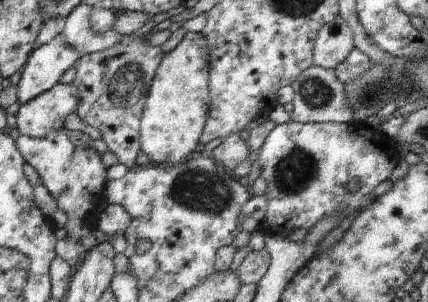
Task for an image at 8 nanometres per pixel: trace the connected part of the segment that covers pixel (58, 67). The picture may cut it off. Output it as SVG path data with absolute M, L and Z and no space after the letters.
M58 35L54 41L50 41L44 47L38 47L28 65L22 69L22 79L18 83L20 87L20 105L26 105L28 101L52 91L62 75L76 67L76 63L84 55L74 49L64 35Z

